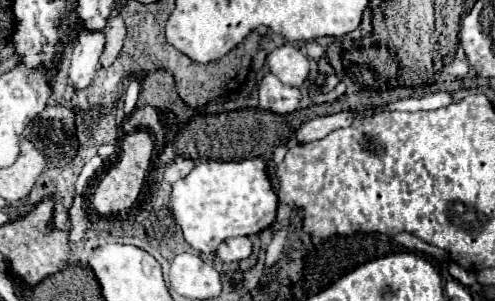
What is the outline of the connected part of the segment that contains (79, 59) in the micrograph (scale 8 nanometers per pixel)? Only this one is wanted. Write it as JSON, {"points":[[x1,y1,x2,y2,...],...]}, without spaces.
{"points":[[80,30,76,46,70,56,68,80,76,90,86,88,100,64,100,54,104,52,106,34,104,30]]}

